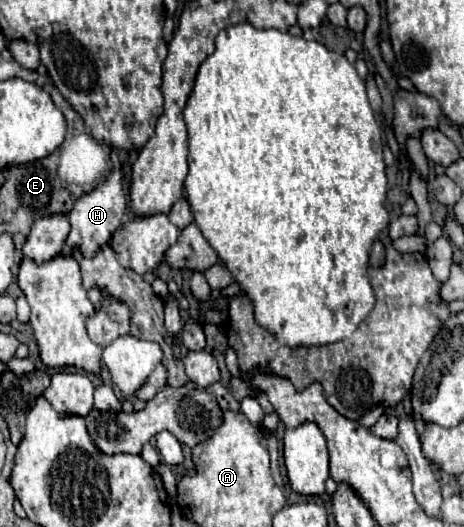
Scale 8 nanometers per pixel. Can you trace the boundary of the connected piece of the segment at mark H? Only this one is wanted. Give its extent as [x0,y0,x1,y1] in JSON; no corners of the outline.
[66,166,128,256]

